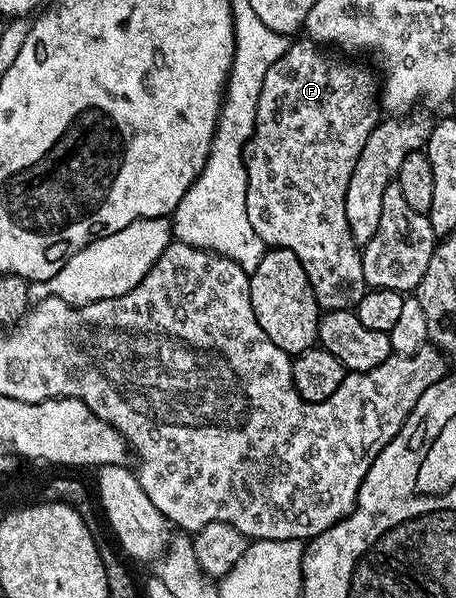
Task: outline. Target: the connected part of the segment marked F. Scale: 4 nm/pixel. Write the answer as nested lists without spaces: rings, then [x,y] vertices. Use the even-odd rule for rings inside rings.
[[[294,41],[271,64],[267,71],[267,76],[263,80],[263,92],[259,92],[259,108],[255,112],[255,128],[252,139],[247,147],[245,156],[245,171],[247,172],[247,220],[251,220],[251,228],[265,241],[269,248],[287,248],[299,256],[303,268],[307,272],[307,280],[317,297],[317,305],[322,311],[327,310],[353,310],[359,304],[359,300],[366,292],[366,284],[363,280],[363,264],[361,263],[361,250],[357,242],[351,236],[351,228],[347,224],[347,208],[345,207],[345,197],[347,196],[347,184],[351,184],[351,172],[355,172],[355,160],[359,160],[359,152],[363,152],[363,144],[367,144],[367,136],[379,125],[379,82],[373,79],[373,74],[369,70],[364,70],[361,66],[340,66],[337,62],[332,62],[324,54],[320,45],[312,41]]]

